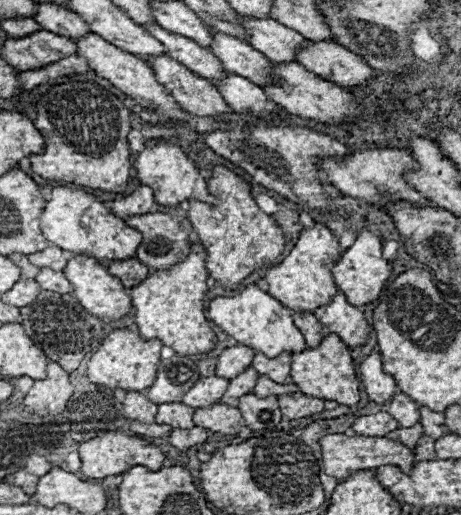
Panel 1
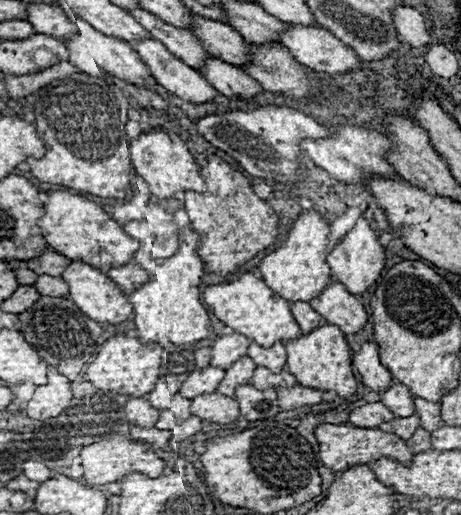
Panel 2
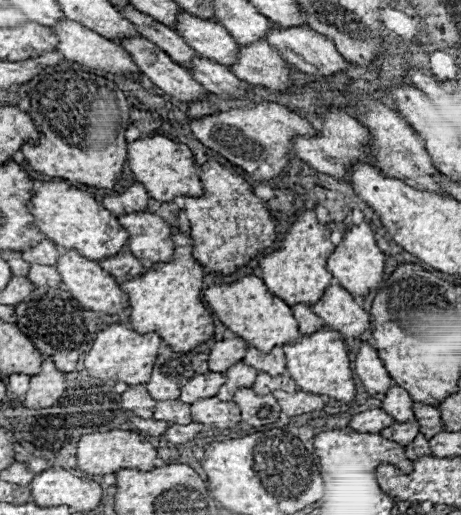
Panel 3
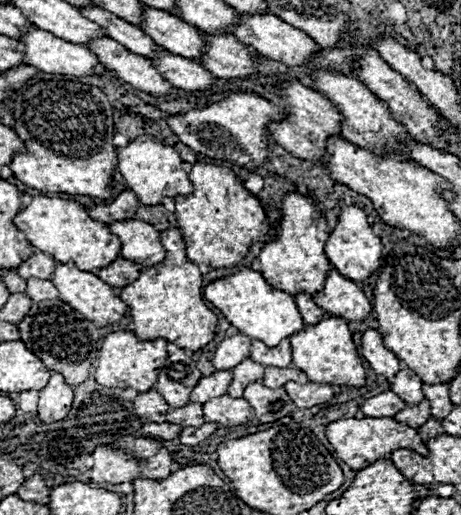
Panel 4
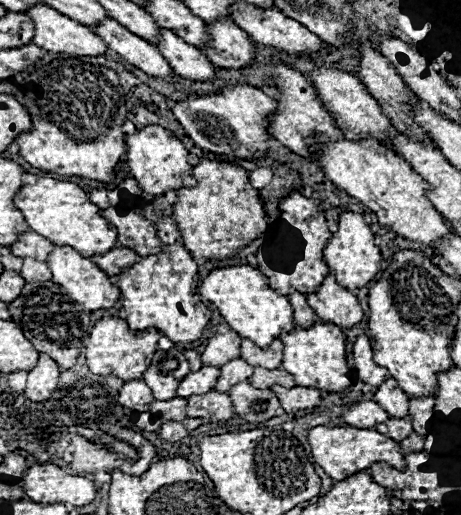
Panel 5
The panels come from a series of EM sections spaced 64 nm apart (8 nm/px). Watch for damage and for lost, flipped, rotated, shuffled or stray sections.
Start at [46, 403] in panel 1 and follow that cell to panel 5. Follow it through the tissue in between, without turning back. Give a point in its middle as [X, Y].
[43, 382]

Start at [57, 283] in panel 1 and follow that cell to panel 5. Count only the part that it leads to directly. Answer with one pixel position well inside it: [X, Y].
[31, 270]

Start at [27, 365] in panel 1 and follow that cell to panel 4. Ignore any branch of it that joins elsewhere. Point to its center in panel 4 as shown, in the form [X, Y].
[14, 369]

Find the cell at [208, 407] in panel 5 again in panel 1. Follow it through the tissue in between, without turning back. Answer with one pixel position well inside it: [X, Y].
[220, 419]

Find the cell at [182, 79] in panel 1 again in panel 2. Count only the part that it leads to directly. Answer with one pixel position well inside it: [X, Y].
[185, 83]

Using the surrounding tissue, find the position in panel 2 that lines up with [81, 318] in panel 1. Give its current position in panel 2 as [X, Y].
[83, 325]

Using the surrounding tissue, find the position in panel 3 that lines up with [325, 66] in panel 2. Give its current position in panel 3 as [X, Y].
[327, 73]

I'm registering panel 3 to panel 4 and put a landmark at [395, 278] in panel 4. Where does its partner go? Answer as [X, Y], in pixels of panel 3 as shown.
[393, 292]

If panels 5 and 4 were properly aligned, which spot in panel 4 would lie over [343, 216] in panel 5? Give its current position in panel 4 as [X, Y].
[339, 206]

